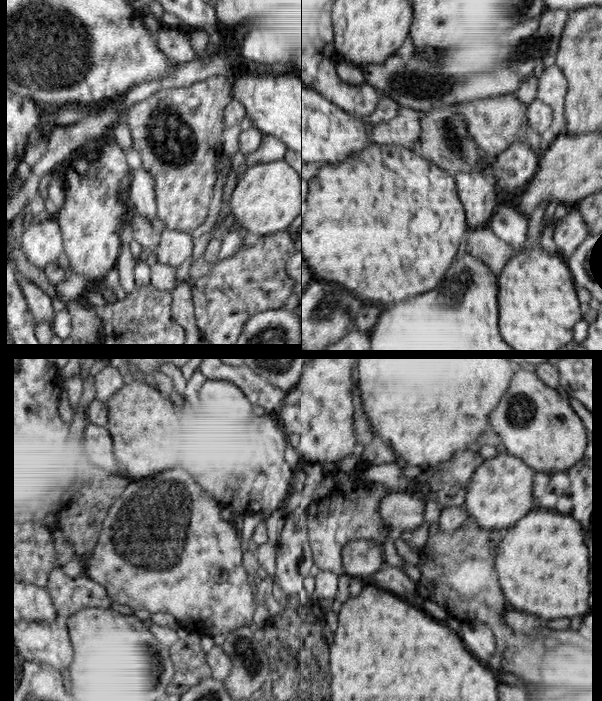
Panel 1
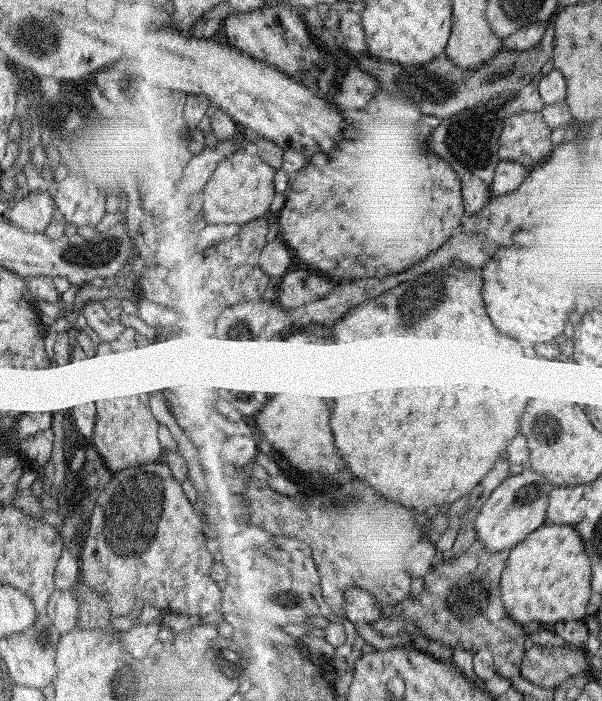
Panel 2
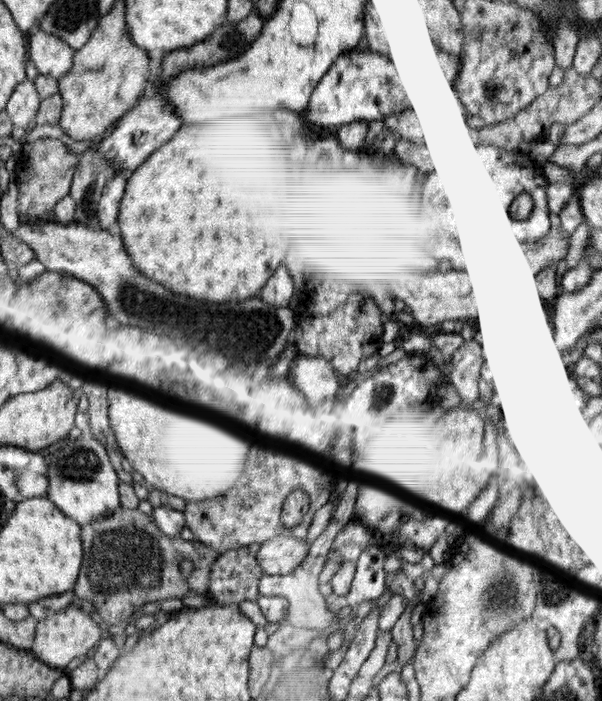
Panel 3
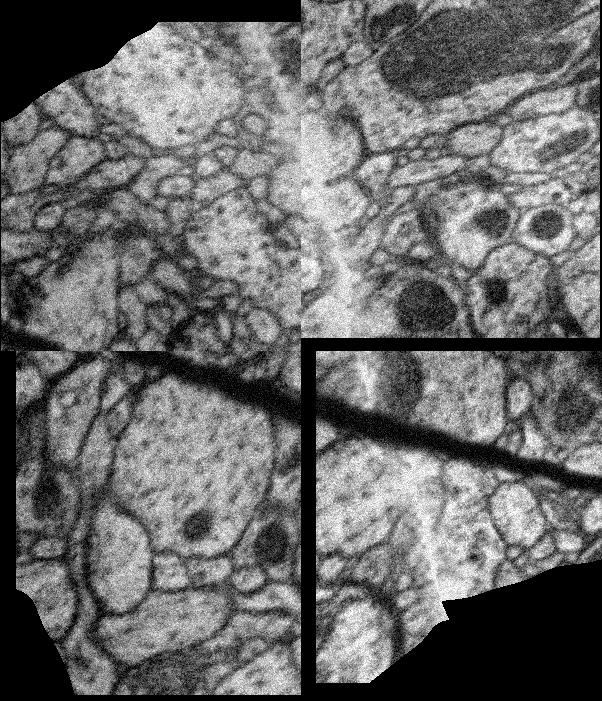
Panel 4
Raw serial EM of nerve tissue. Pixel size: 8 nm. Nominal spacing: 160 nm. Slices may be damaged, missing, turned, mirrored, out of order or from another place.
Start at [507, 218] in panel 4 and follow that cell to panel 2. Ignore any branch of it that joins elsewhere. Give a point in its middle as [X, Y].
[361, 606]

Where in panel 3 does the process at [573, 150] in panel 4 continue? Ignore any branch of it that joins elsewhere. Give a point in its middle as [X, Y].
[307, 609]

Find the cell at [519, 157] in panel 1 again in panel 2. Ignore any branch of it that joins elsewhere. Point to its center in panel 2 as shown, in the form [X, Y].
[507, 176]

